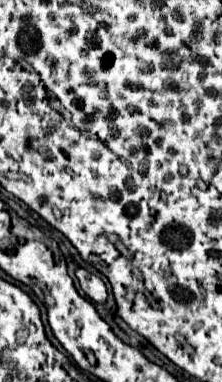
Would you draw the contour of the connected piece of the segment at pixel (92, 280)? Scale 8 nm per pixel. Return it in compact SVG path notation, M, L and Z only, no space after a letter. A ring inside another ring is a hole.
M79 267L77 269L77 279L79 279L79 285L83 289L83 293L93 301L93 303L105 303L107 299L107 289L105 289L105 283L101 281L101 277L89 273L87 269Z

